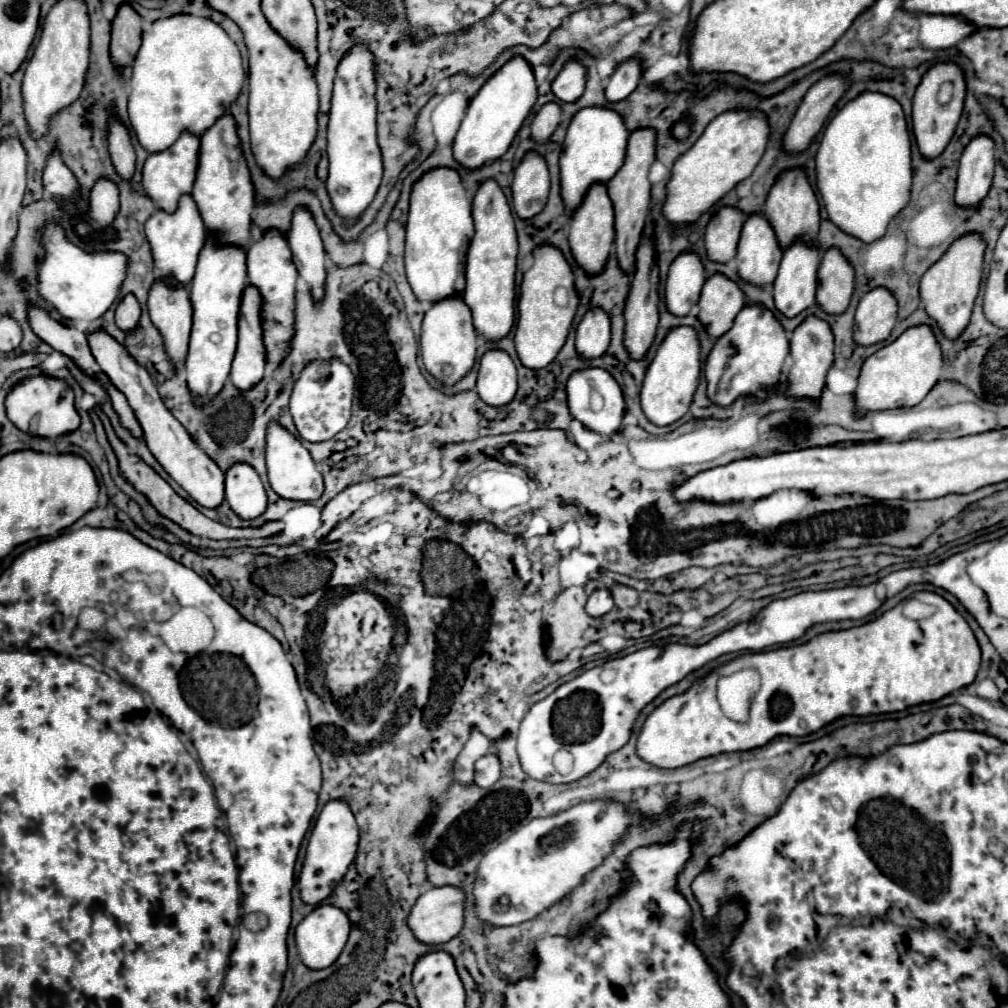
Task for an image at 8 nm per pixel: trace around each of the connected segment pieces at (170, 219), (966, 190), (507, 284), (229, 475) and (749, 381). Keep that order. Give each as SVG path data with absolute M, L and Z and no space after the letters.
M181 195L179 205L173 213L159 209L145 221L145 235L147 241L151 243L155 267L161 271L159 277L173 277L181 285L189 285L195 273L197 265L197 255L205 243L205 223L201 219L201 213L197 209L197 203L193 201L191 195Z
M975 135L965 147L959 165L955 203L961 207L977 205L989 191L995 167L995 143L989 135Z
M483 179L473 197L475 237L471 239L465 265L463 301L473 313L473 325L483 339L501 339L515 321L515 261L517 235L511 207L495 179Z
M235 463L225 473L225 501L241 519L255 519L265 511L267 495L257 471L247 463Z
M747 303L735 317L733 327L723 333L705 363L707 393L717 405L731 405L741 395L755 395L765 399L765 389L771 389L781 379L783 361L789 353L789 333L779 319L759 303Z

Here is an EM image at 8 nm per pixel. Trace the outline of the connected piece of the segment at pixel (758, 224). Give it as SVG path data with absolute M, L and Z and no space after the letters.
M751 213L743 225L735 257L739 275L745 277L745 281L769 285L777 277L781 257L783 249L767 217L761 213Z

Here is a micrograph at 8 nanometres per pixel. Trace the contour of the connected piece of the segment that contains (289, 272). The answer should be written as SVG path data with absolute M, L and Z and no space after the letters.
M277 229L263 231L263 237L247 249L247 273L249 283L255 285L263 297L263 341L267 347L267 359L279 363L289 353L289 341L293 337L293 307L295 307L295 285L297 267L291 259L291 249L283 233Z

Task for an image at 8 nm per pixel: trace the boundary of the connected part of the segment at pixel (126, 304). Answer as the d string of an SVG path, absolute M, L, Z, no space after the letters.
M127 293L115 309L115 323L119 329L133 329L133 325L137 325L139 321L139 315L141 315L141 305L137 297Z

